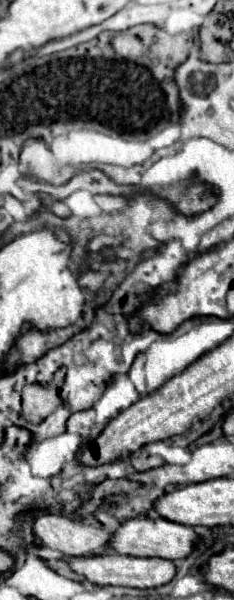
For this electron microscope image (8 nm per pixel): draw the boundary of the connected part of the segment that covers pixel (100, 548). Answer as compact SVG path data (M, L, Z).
M42 513L34 519L34 533L42 545L60 551L66 557L104 555L110 543L108 531L50 513Z

